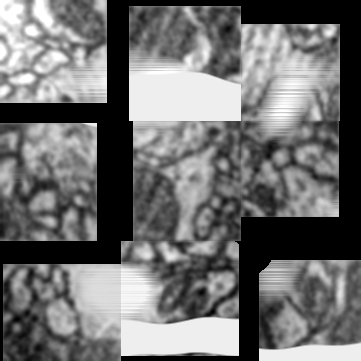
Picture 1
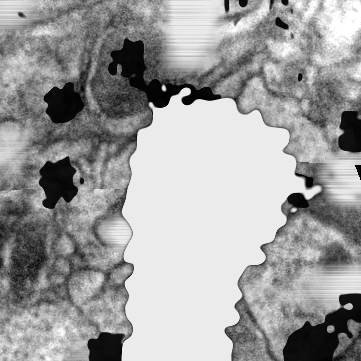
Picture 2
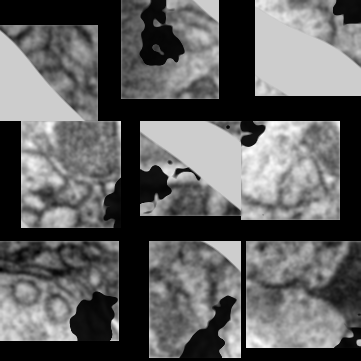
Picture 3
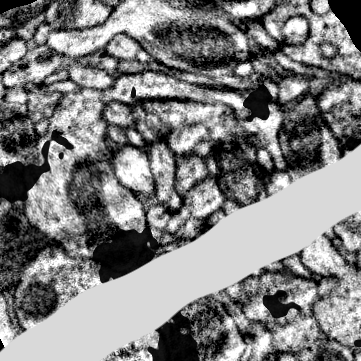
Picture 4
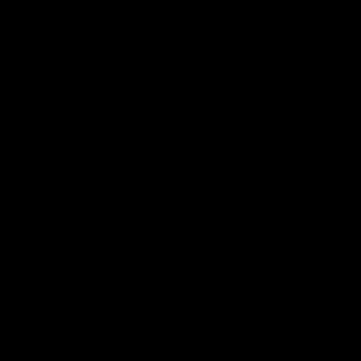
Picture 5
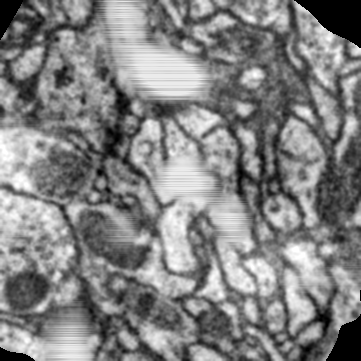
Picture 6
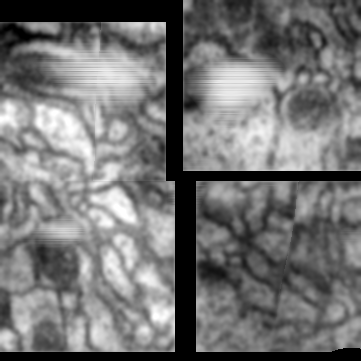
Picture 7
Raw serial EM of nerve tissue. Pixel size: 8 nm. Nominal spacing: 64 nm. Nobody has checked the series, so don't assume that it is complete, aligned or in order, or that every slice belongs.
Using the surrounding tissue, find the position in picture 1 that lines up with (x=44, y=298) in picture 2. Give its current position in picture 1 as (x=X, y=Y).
(x=88, y=45)

